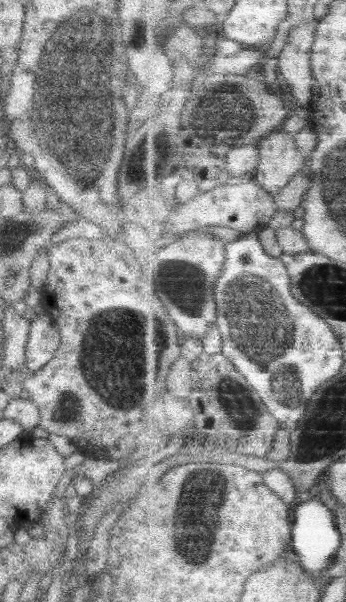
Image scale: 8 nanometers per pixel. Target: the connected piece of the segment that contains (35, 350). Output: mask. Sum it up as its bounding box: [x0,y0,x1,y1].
[25,314,61,373]

